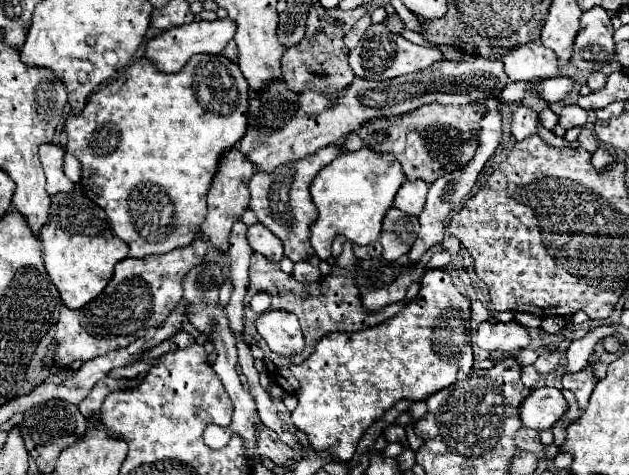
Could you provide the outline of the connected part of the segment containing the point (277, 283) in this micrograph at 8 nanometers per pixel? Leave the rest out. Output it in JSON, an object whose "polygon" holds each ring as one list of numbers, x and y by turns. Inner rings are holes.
{"polygon":[[252,254,252,258,250,258,250,286,248,286,246,300,250,302,250,298,258,292,272,294,270,308,272,310,294,312,300,320,300,326,302,326,302,334,304,334,304,340,306,340,306,348,304,348,302,356,282,358,282,356,276,356,272,352,264,352,264,362,266,362,266,368,268,368,270,382,278,384,288,394,298,392,298,382,292,376,290,366,292,364,302,364,314,352,314,346,318,344,320,338,324,338,332,332,358,332,358,330,364,330,364,328,384,324,386,320,396,316,406,304,406,302,402,302,402,306,400,306,400,302,396,302,396,304,390,304,390,306,378,310,378,314,366,314,366,310,362,310,362,302,358,302,358,288,354,286,354,274,350,274,346,268,334,266,334,272,330,276,320,278,318,282,312,282,312,284,300,284,290,274,284,274,280,270,278,262,266,262,264,258,260,258,260,254]]}

